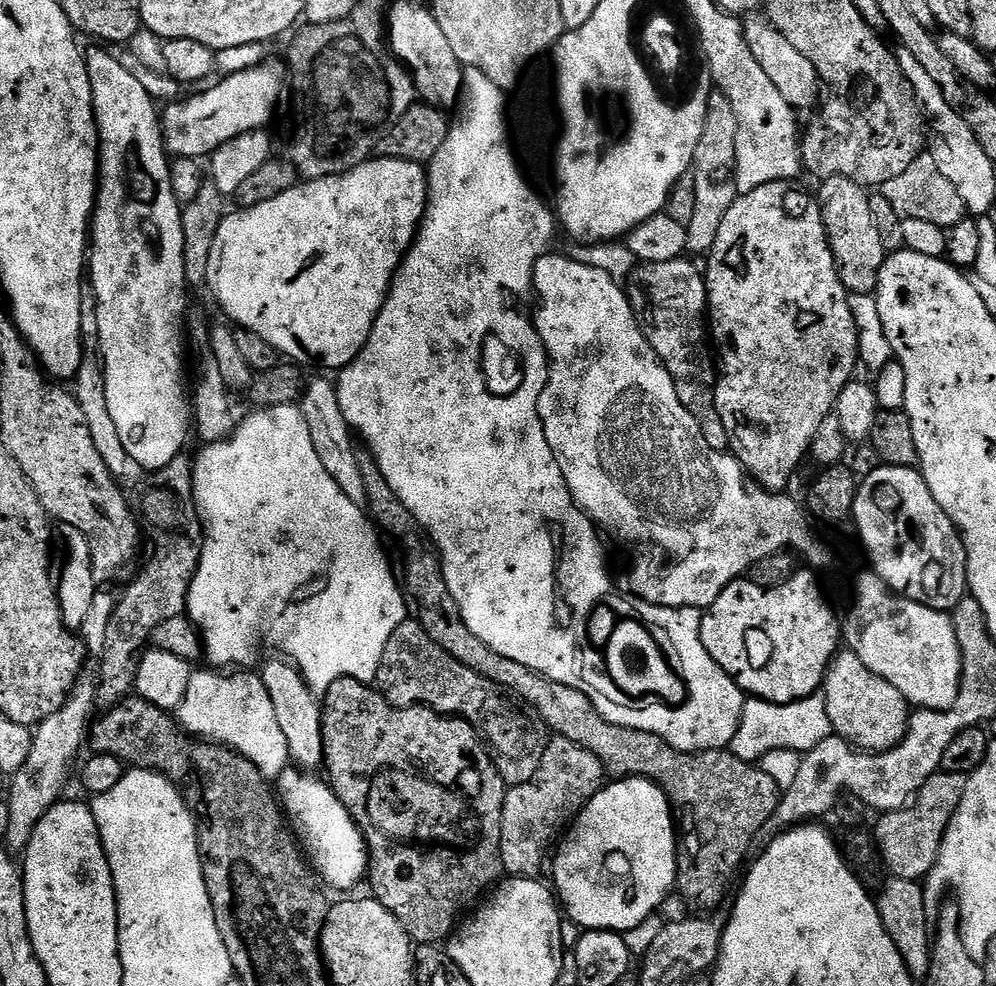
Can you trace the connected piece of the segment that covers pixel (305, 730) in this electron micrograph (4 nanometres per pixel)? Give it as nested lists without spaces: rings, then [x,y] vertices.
[[[284,658],[279,659],[266,661],[264,669],[259,669],[258,675],[264,681],[270,700],[274,702],[274,712],[278,714],[278,722],[282,725],[282,732],[286,734],[291,763],[304,770],[316,770],[316,767],[319,769],[324,762],[321,701],[317,693],[308,687],[303,673],[295,663]]]

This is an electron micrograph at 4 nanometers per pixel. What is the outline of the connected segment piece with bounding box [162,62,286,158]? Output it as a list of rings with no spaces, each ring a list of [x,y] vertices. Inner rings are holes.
[[[265,62],[236,72],[233,76],[217,79],[213,88],[205,90],[201,96],[184,100],[173,112],[163,113],[162,132],[166,137],[166,148],[180,158],[201,158],[221,148],[226,142],[244,136],[248,132],[263,129],[264,123],[272,116],[280,91],[286,88],[286,72],[271,62]]]

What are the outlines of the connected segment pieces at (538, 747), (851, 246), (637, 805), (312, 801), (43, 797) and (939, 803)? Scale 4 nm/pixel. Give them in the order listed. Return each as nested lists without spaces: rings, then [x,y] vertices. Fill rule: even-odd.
[[[405,619],[398,630],[390,638],[386,650],[382,654],[380,669],[374,681],[375,687],[395,708],[432,708],[434,711],[450,716],[459,716],[476,727],[485,745],[494,753],[496,766],[505,785],[525,784],[538,774],[538,766],[542,766],[542,754],[546,754],[546,746],[550,739],[548,723],[525,700],[511,691],[499,688],[494,682],[482,678],[470,666],[462,666],[458,658],[454,658],[415,619]]]
[[[841,176],[823,181],[819,187],[820,213],[828,235],[828,245],[840,271],[842,286],[848,293],[873,295],[880,268],[886,259],[886,249],[870,214],[869,193],[850,178]]]
[[[620,778],[615,782],[609,783],[595,798],[593,798],[590,803],[583,808],[583,810],[580,811],[580,815],[572,821],[570,827],[567,829],[566,835],[559,841],[559,844],[555,849],[554,859],[550,864],[550,872],[552,868],[553,880],[551,880],[551,883],[554,885],[555,895],[558,897],[559,903],[562,905],[563,911],[566,913],[567,919],[570,919],[574,923],[578,924],[581,929],[596,929],[598,931],[616,932],[621,934],[626,933],[634,926],[638,926],[638,922],[642,922],[646,917],[657,915],[657,913],[661,911],[660,907],[663,906],[664,899],[666,899],[671,892],[673,895],[674,889],[676,888],[678,824],[674,819],[674,809],[672,805],[668,803],[668,795],[665,794],[663,788],[659,788],[653,780]]]
[[[289,766],[278,777],[278,799],[305,857],[314,865],[319,879],[329,889],[337,888],[344,892],[340,894],[348,894],[351,888],[359,886],[363,876],[365,879],[369,875],[370,845],[365,833],[360,833],[359,826],[352,821],[355,820],[353,813],[349,812],[331,787],[321,780],[316,774]]]
[[[84,678],[72,689],[72,695],[58,711],[35,725],[30,758],[26,760],[26,766],[22,766],[22,770],[18,770],[10,780],[12,789],[8,792],[8,825],[4,828],[3,843],[13,853],[23,853],[34,834],[34,826],[38,826],[40,819],[65,795],[64,787],[68,784],[72,763],[80,747],[83,744],[85,747],[93,719],[92,712],[96,711],[95,683]]]
[[[941,770],[929,778],[926,786],[922,786],[922,790],[908,807],[897,812],[885,812],[879,817],[880,821],[877,822],[876,828],[874,827],[876,843],[880,845],[880,856],[884,860],[885,869],[895,879],[920,882],[930,874],[934,862],[940,857],[942,838],[946,834],[946,830],[950,826],[950,822],[954,818],[958,806],[962,802],[962,796],[966,794],[967,785],[967,775],[954,774],[953,772]]]

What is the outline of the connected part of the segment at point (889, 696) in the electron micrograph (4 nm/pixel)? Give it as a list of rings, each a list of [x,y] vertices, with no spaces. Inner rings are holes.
[[[844,650],[828,666],[822,693],[825,710],[832,723],[833,733],[839,739],[848,741],[854,748],[870,753],[889,752],[894,745],[900,744],[908,732],[910,705],[886,678],[878,678],[851,650]]]

